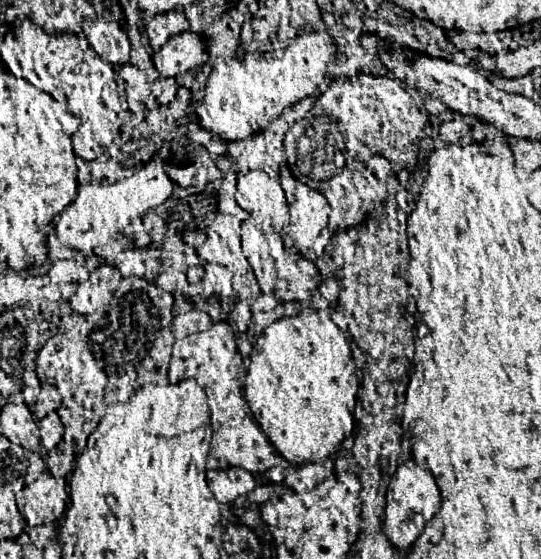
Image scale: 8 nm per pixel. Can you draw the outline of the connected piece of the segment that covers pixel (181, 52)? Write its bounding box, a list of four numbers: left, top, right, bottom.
[152,31,212,77]

